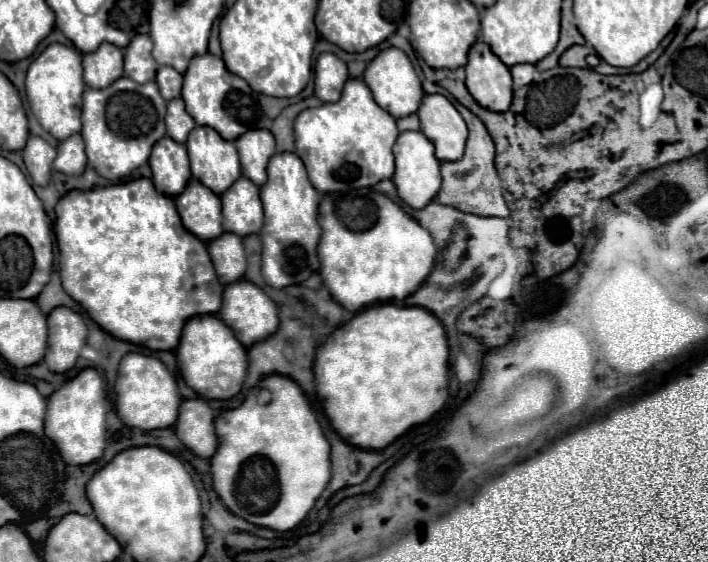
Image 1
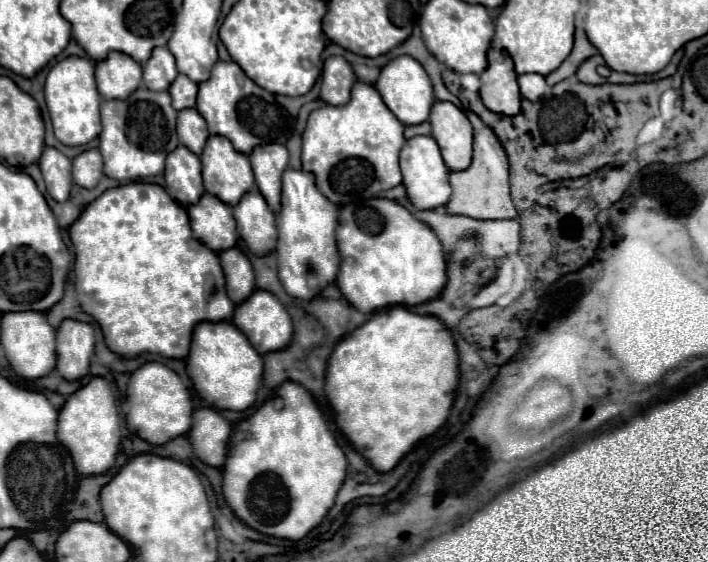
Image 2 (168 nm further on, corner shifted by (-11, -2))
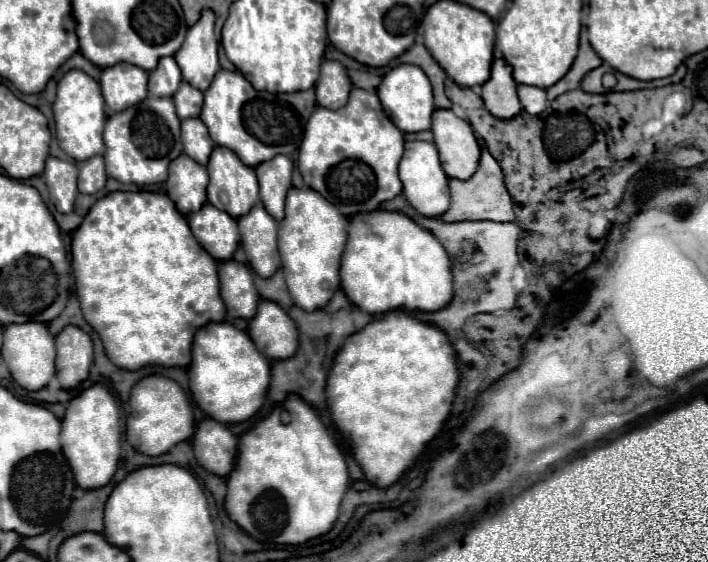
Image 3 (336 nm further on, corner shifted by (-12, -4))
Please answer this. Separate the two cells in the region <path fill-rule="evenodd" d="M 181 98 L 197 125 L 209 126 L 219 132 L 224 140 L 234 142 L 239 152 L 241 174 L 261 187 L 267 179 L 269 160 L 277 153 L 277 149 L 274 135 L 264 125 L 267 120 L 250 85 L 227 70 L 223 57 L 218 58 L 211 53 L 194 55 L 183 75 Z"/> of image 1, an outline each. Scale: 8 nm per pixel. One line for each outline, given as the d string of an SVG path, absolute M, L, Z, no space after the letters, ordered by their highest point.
M211 53L191 58L187 72L183 75L181 98L197 125L209 126L219 132L224 140L234 141L244 132L264 126L267 122L250 85L227 70L223 57L218 58Z
M268 126L251 128L233 141L239 152L241 174L261 187L267 179L271 157L277 153L274 135Z

